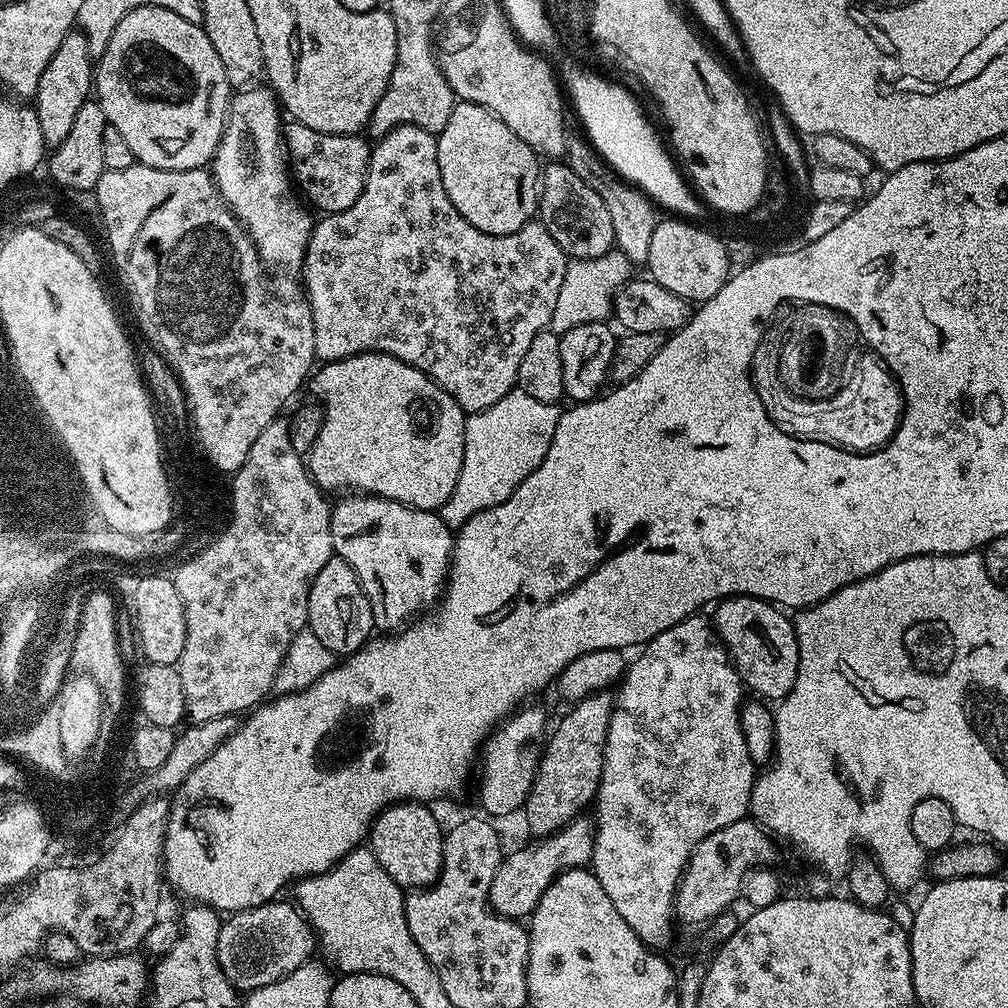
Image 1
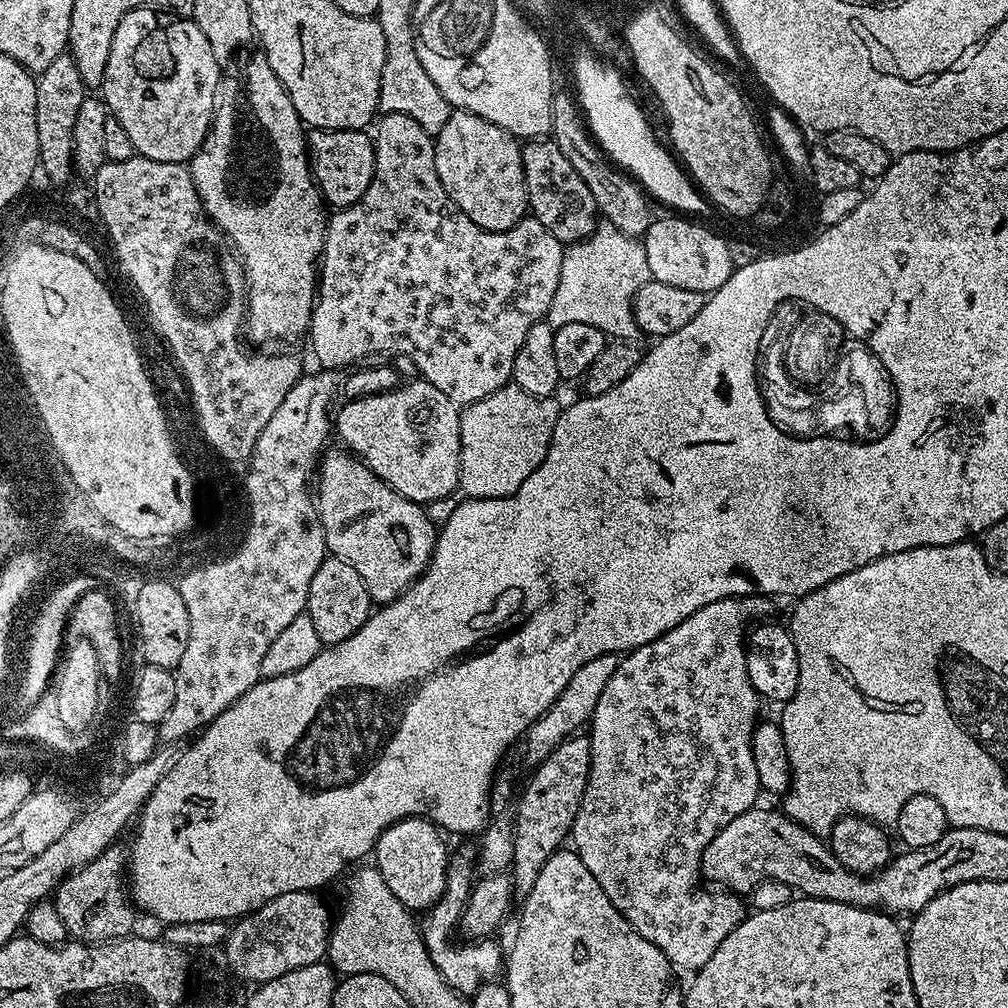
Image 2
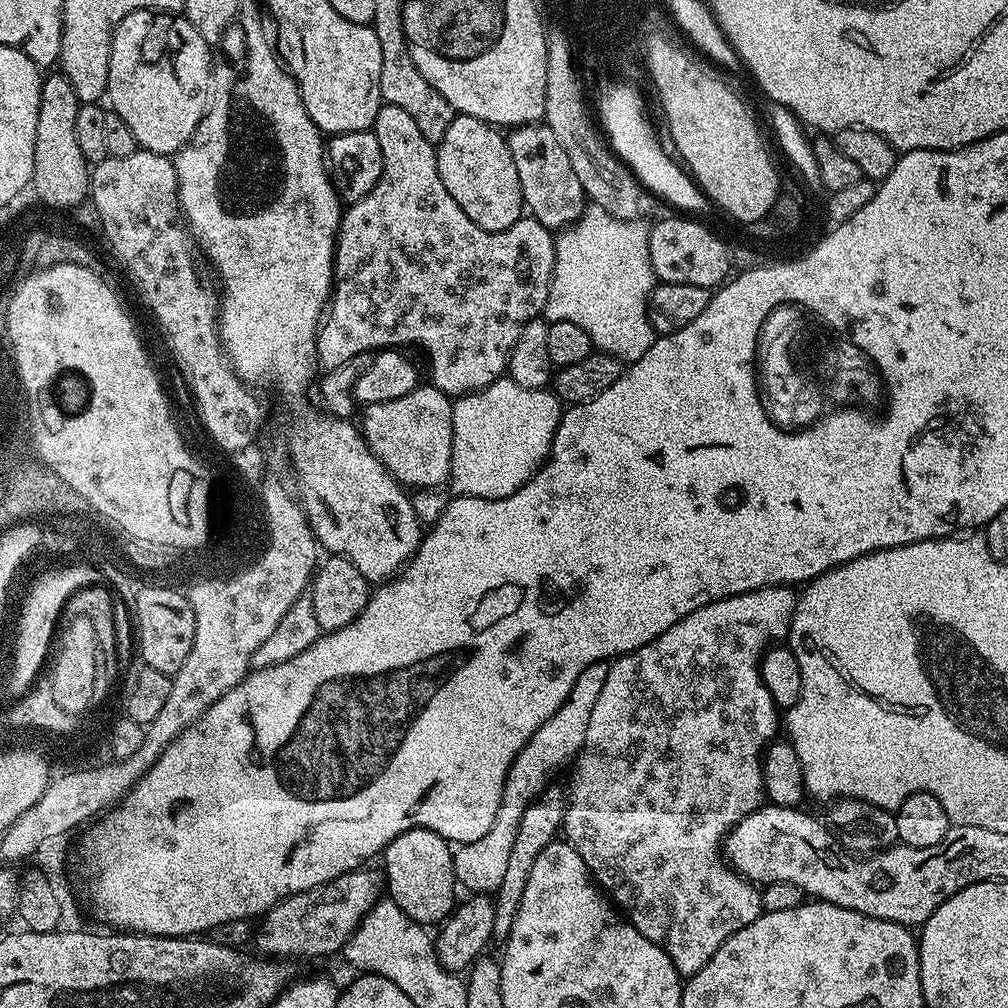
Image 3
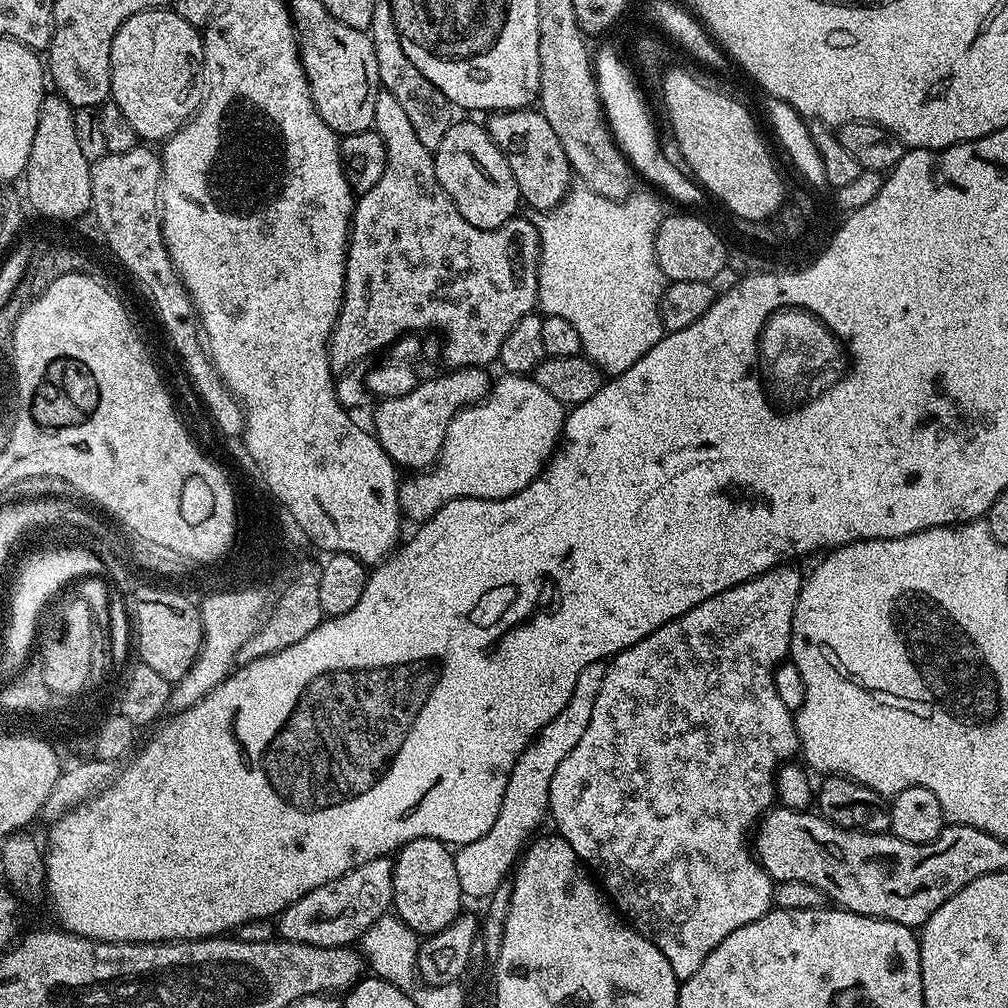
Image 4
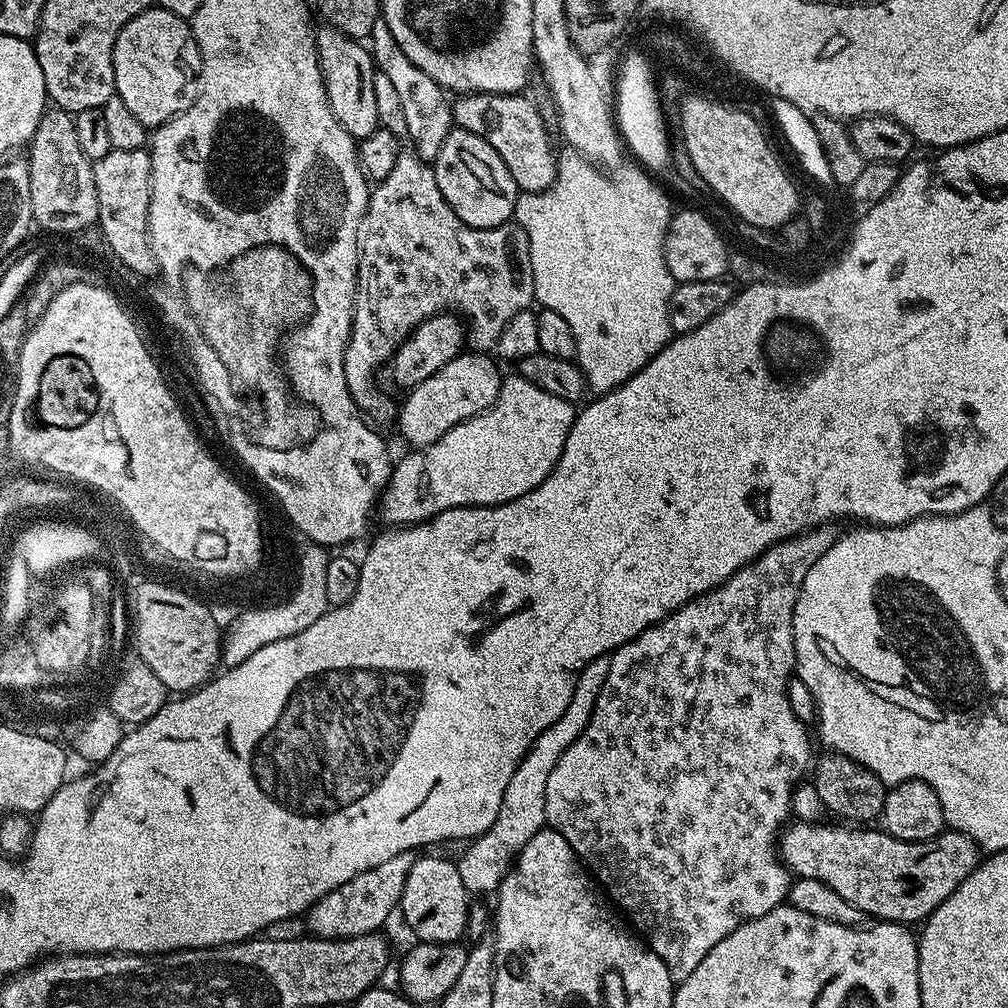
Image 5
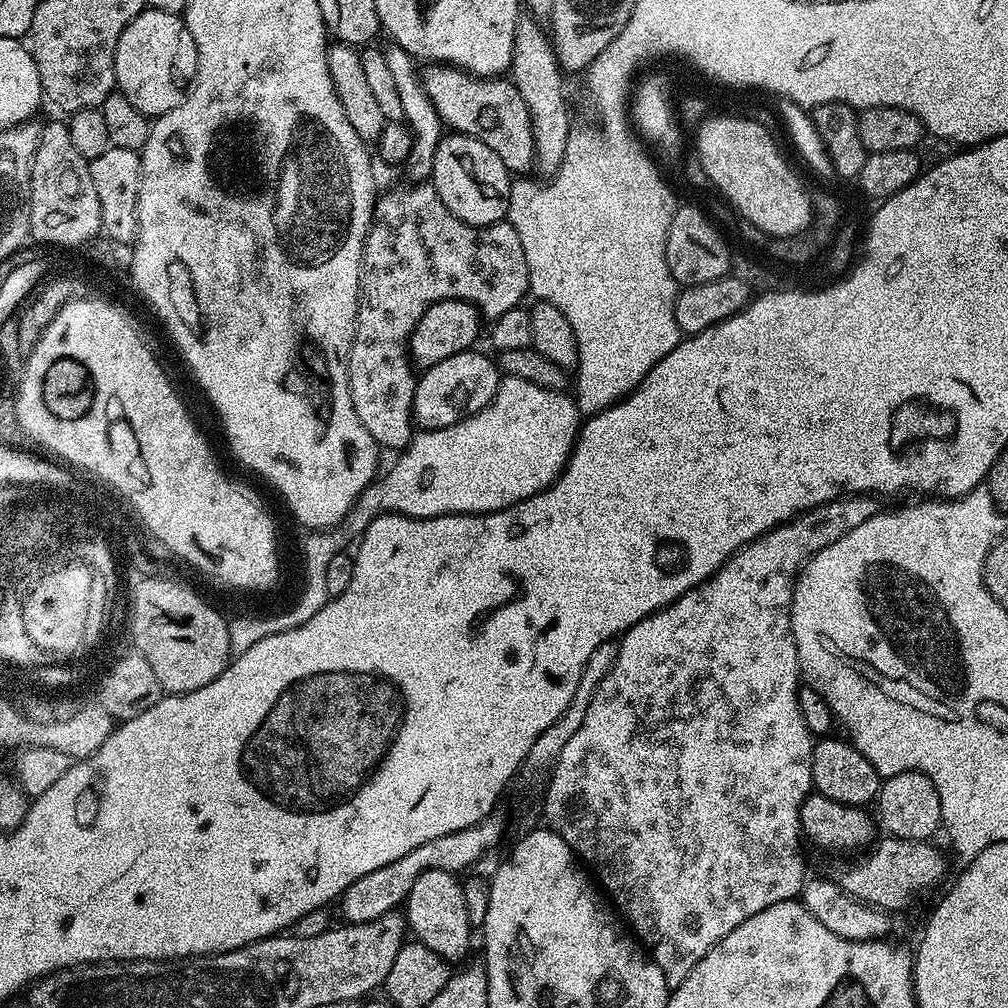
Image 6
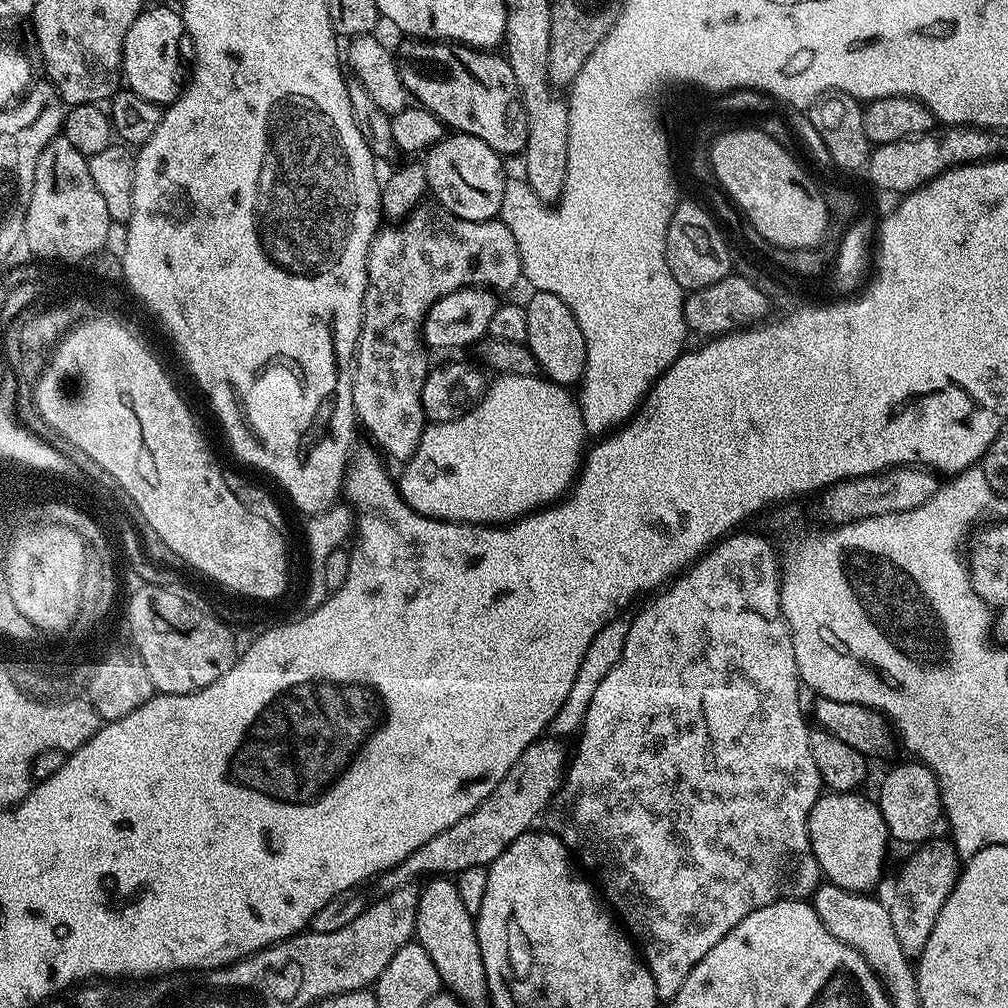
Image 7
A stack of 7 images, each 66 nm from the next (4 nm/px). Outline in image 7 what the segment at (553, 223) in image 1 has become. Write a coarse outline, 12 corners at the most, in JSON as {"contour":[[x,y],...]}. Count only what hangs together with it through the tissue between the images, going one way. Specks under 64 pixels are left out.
{"contour":[[403,41],[400,77],[453,133],[501,157],[528,141],[503,55]]}

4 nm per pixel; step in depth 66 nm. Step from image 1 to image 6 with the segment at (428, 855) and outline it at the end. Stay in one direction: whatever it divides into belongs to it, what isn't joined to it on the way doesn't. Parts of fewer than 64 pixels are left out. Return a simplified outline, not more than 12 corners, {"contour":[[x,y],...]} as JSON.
{"contour":[[426,870],[406,924],[444,960],[463,961],[474,936],[463,883]]}

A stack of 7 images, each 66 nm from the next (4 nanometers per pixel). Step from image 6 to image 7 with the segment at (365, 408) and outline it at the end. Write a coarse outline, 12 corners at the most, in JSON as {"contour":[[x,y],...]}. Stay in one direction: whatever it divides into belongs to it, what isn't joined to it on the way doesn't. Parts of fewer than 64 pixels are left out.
{"contour":[[417,206],[381,227],[352,405],[381,453],[426,427],[430,306],[521,283],[500,219]]}

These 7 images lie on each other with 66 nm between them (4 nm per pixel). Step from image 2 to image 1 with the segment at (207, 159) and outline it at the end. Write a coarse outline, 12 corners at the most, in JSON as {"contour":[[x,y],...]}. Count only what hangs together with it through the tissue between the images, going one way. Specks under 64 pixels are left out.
{"contour":[[276,94],[228,101],[210,171],[269,269],[299,269],[314,216]]}

